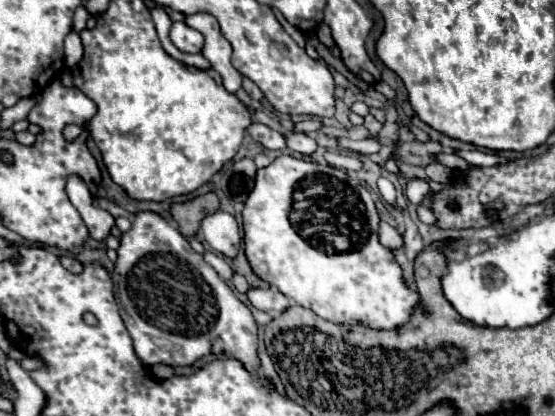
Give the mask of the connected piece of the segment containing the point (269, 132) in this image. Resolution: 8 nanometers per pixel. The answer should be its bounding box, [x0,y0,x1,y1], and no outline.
[247,123,287,149]

